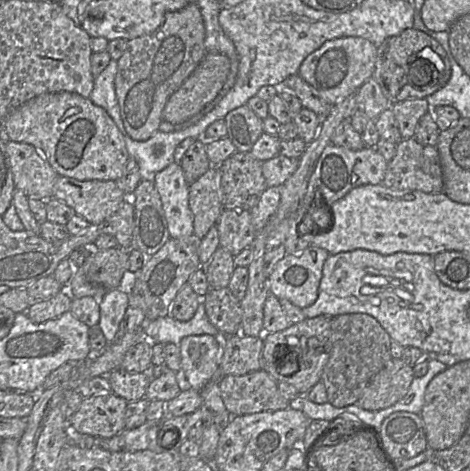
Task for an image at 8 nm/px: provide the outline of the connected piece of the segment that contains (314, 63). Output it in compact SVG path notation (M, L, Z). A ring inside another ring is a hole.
M340 37L326 41L301 63L298 75L312 86L322 100L330 105L356 93L359 87L372 78L377 46L361 37Z

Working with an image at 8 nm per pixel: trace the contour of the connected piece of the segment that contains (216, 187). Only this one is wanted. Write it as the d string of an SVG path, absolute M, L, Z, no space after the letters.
M212 166L189 184L189 208L193 214L193 234L195 238L201 239L216 225L224 210L221 172L217 166Z

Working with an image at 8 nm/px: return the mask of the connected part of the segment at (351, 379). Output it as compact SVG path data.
M352 313L332 318L331 351L320 380L331 405L341 408L357 402L370 380L392 358L391 341L385 329L371 315Z

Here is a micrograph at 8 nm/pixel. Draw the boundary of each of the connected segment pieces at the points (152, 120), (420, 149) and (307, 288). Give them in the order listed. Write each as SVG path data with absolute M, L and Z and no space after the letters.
M192 3L167 13L163 24L154 33L128 40L125 52L117 60L114 80L120 117L127 136L145 141L158 131L168 99L204 58L205 37L200 8L197 3Z
M414 137L396 144L396 154L388 162L382 185L394 190L418 190L435 194L443 191L440 155L435 146L420 144Z
M317 246L286 255L268 276L270 294L287 299L301 309L312 305L318 297L323 265L329 255Z

